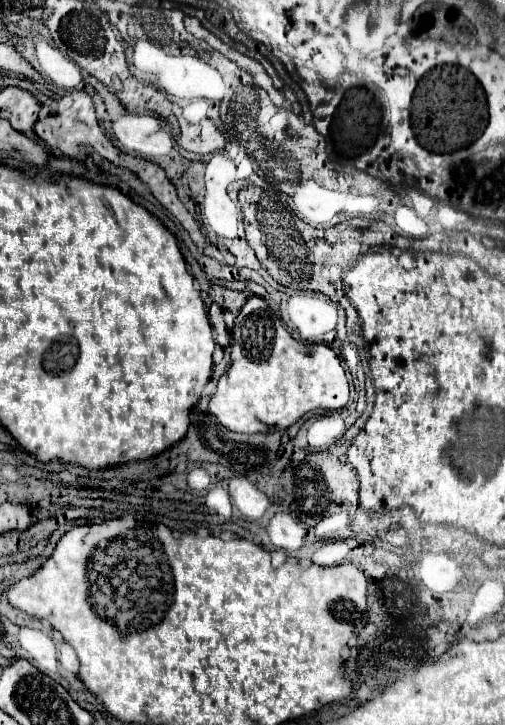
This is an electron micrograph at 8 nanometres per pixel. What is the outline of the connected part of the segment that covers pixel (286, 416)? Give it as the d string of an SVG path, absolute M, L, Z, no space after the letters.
M249 296L247 302L243 304L243 308L239 310L237 318L235 318L235 324L233 324L233 330L231 330L231 368L219 378L219 384L217 384L217 392L213 394L211 402L209 402L209 412L217 416L217 420L233 430L233 432L241 432L241 434L265 434L269 430L283 430L283 428L289 428L291 424L295 424L303 414L307 412L313 412L313 410L341 410L345 404L347 404L347 398L349 398L349 386L347 386L347 376L345 376L345 370L341 366L341 360L339 356L325 344L305 344L305 342L297 342L289 336L289 332L285 330L283 322L281 322L281 316L269 308L269 304L259 298L259 296Z

